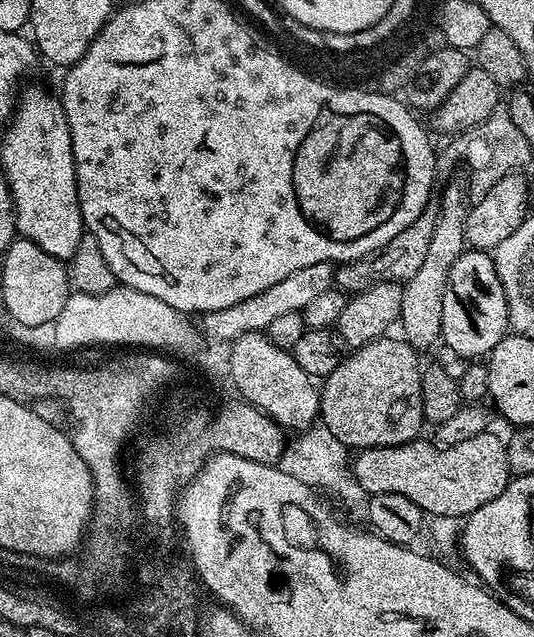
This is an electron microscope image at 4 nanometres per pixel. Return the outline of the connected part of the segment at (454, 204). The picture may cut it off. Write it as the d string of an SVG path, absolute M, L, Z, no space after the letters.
M455 183L449 184L443 191L443 208L438 208L438 218L433 237L429 241L429 250L425 252L425 261L403 287L401 335L416 349L424 349L423 347L429 346L434 339L436 342L437 337L443 334L443 298L447 292L449 269L453 269L453 261L457 261L457 257L461 257L465 250L464 219L468 210L469 203L463 200L462 189Z

